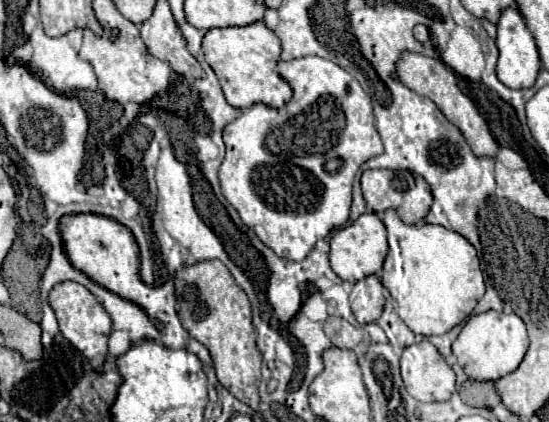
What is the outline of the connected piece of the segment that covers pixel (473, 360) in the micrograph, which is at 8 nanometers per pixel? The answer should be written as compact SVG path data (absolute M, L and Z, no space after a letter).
M485 311L479 315L471 315L469 321L463 325L459 337L453 341L453 355L463 371L475 381L497 381L507 373L513 373L529 347L527 329L521 317L515 313L501 313L501 311Z

